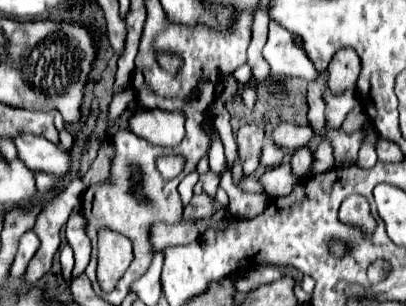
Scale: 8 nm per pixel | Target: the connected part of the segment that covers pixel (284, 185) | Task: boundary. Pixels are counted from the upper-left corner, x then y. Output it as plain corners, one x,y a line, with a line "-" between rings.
280,164
280,166
276,166
276,168
270,168
270,170
266,170
258,180
262,182
262,188
264,188
266,196
270,196
270,198
290,194
292,188
294,188
294,184
300,182
300,180
292,174
290,164

